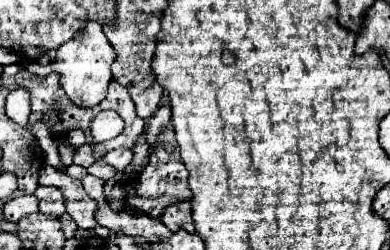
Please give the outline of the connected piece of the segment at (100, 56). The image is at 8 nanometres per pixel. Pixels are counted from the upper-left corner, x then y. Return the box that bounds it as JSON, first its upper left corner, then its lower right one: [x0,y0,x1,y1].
[48,21,116,107]

